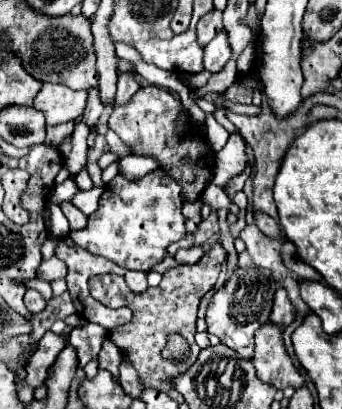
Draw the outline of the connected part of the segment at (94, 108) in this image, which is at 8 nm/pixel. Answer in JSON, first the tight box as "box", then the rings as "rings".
{"box":[82,90,102,132],"rings":[[[88,90],[88,106],[84,110],[84,116],[82,116],[82,122],[86,122],[86,126],[96,132],[96,124],[98,124],[98,118],[102,114],[102,102],[98,98],[98,90]]]}

